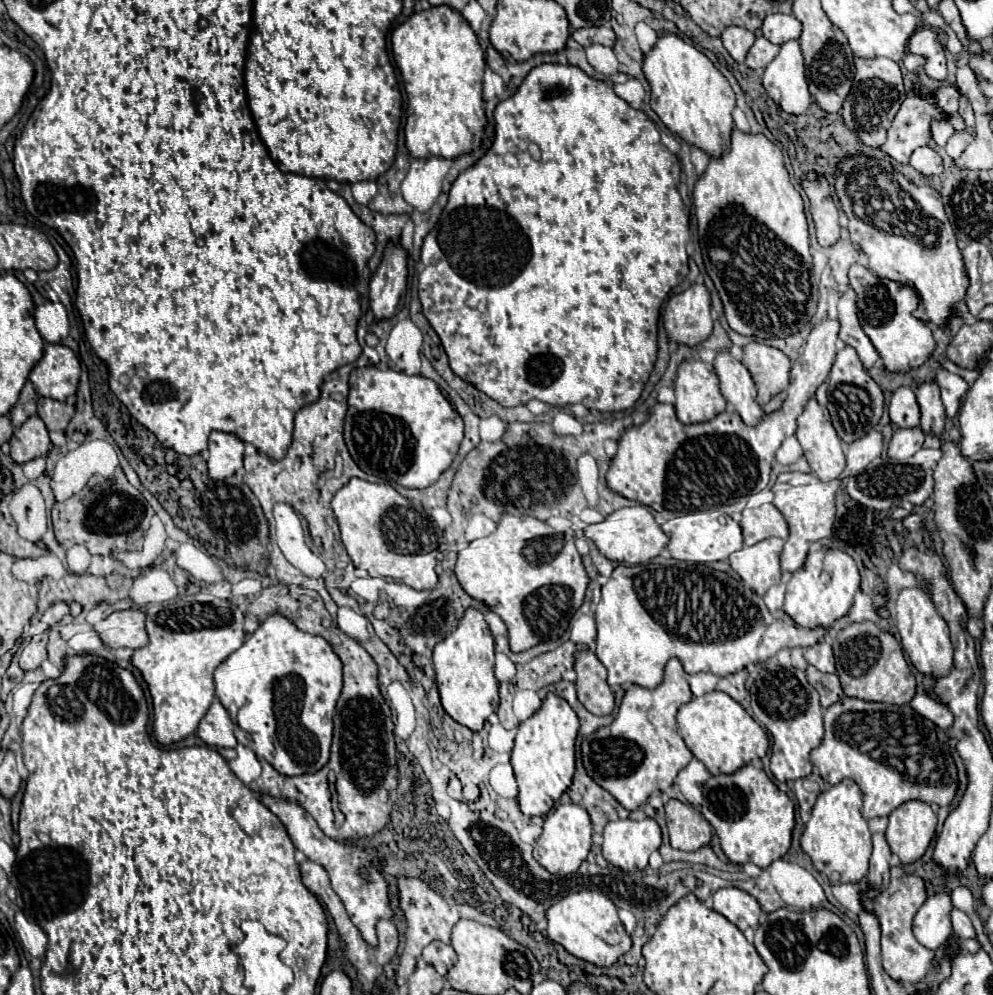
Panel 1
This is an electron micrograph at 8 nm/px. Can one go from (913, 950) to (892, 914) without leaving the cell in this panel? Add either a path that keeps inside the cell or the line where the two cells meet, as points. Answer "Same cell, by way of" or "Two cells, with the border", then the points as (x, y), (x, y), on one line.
Same cell, by way of (905, 931)

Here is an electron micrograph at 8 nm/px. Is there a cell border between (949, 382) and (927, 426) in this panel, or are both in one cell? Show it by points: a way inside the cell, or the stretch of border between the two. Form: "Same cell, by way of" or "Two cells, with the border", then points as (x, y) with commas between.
Two cells, with the border (936, 379), (941, 390), (943, 405), (945, 406), (945, 411), (950, 422)

